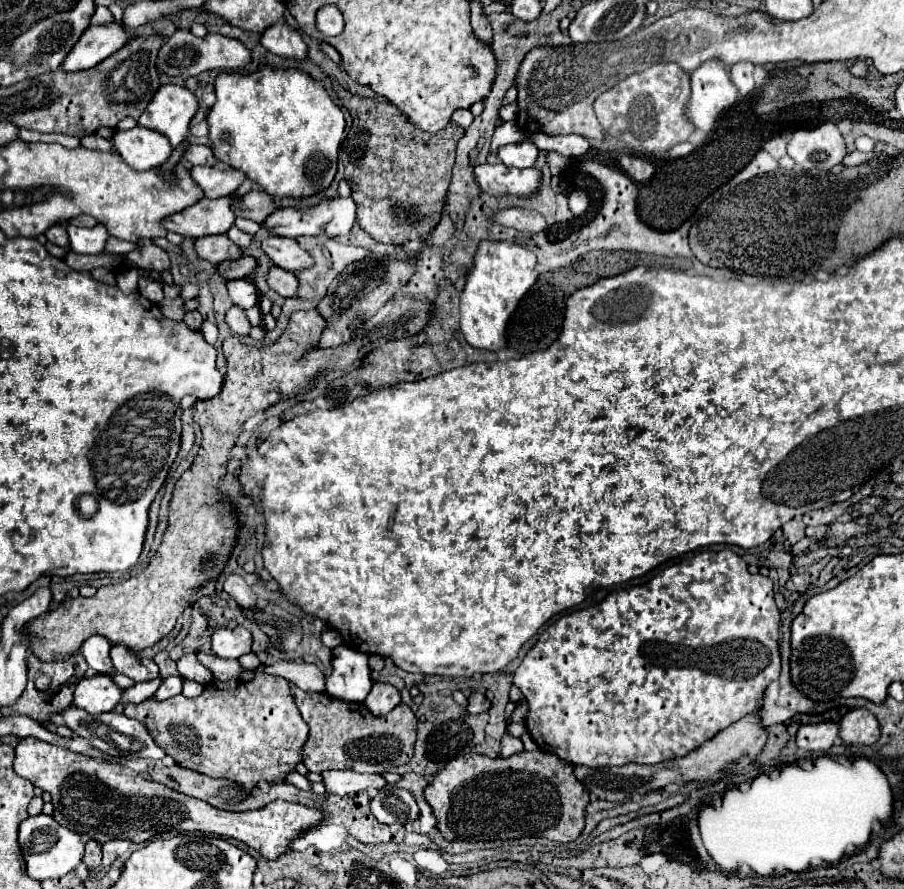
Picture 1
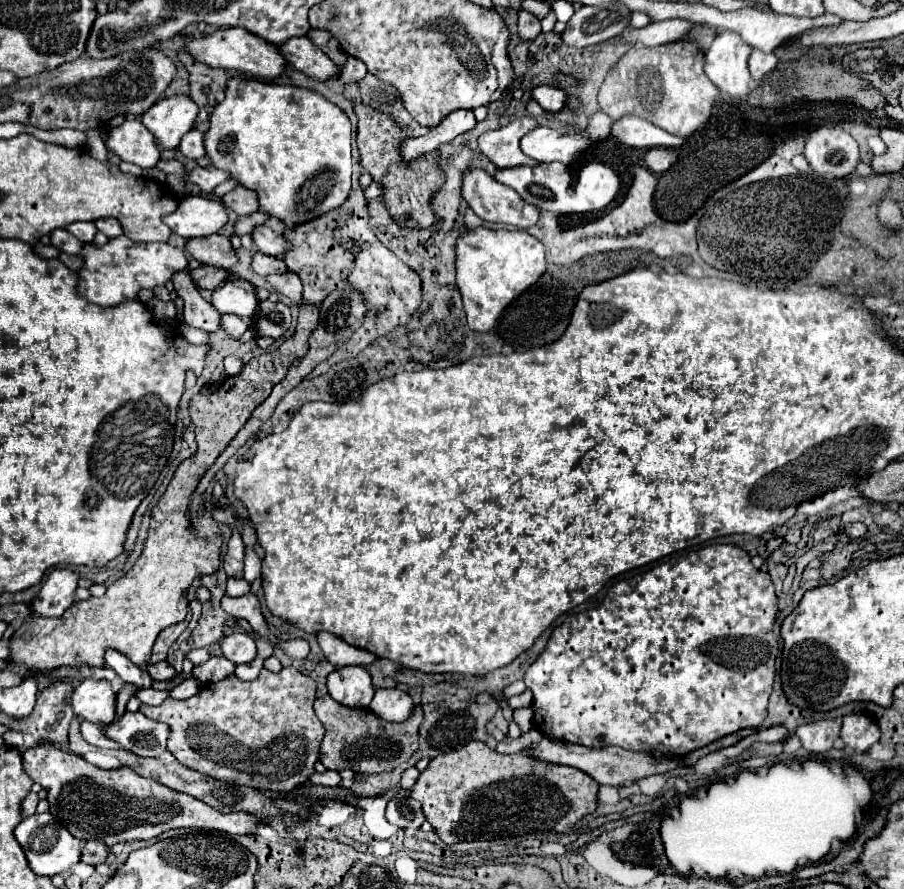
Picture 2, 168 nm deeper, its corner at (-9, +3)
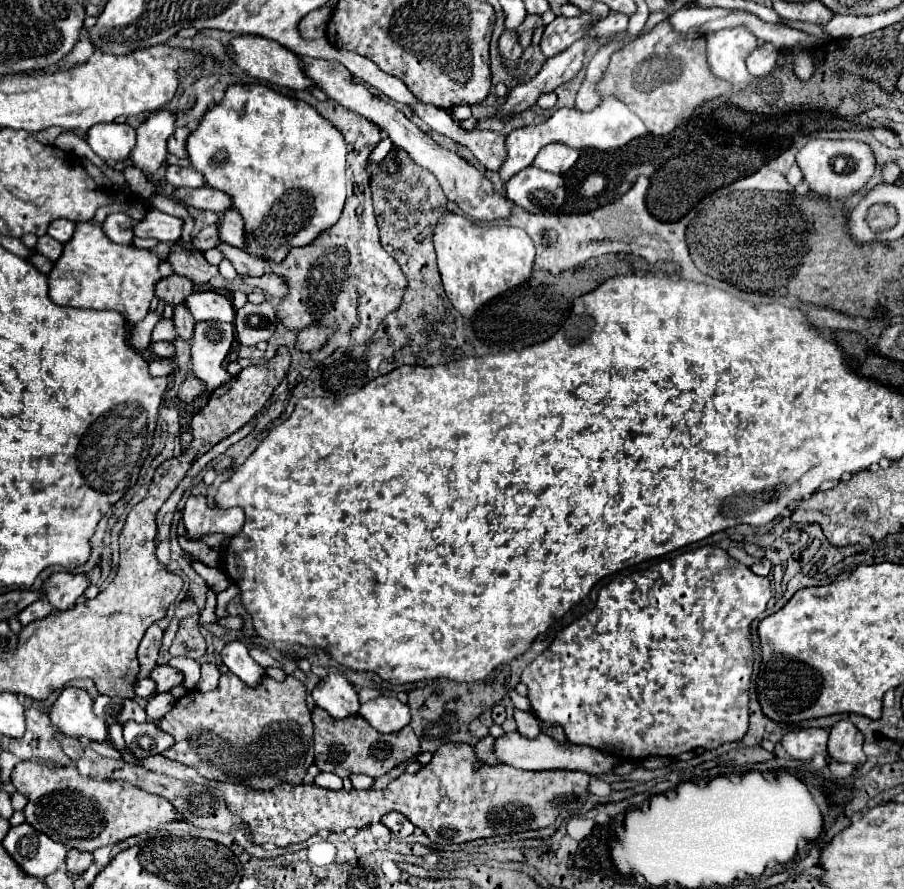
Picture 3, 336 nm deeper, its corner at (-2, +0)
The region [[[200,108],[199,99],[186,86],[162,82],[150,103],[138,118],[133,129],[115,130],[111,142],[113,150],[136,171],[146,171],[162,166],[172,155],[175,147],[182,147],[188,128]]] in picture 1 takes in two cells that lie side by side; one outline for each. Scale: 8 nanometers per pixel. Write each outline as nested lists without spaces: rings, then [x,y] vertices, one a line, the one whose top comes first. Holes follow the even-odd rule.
[[[162,82],[138,118],[137,125],[163,133],[174,148],[182,147],[199,108],[199,99],[186,86]]]
[[[140,125],[119,131],[115,130],[111,142],[113,150],[136,171],[146,171],[166,163],[174,151],[171,141],[152,129]]]

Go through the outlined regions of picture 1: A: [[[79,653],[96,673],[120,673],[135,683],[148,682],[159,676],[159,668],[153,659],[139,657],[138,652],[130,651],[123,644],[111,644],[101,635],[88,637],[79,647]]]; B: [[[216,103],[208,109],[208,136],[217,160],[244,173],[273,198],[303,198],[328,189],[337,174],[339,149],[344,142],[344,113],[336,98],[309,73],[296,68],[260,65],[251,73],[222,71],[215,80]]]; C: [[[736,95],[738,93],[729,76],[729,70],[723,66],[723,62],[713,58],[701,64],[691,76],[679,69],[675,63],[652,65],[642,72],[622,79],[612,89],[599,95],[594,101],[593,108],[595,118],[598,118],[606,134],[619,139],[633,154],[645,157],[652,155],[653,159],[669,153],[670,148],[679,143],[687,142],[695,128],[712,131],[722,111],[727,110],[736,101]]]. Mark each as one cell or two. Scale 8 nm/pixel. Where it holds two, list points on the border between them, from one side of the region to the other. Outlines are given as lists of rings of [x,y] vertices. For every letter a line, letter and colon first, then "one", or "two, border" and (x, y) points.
A: two, border (111, 644), (109, 658), (115, 672)
B: one
C: two, border (691, 76), (689, 96), (684, 106), (684, 116), (695, 127)

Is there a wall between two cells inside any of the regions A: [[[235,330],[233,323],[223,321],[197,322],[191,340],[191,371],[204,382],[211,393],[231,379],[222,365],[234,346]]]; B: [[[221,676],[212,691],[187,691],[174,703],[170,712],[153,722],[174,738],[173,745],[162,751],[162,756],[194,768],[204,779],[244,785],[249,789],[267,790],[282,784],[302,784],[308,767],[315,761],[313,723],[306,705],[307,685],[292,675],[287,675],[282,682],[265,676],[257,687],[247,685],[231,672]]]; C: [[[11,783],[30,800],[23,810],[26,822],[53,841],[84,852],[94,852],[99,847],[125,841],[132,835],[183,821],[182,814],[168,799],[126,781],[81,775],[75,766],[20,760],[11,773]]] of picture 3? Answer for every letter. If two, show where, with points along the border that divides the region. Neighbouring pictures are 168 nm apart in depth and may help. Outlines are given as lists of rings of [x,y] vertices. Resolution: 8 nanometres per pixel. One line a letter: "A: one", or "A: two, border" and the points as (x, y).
A: one
B: one
C: one

